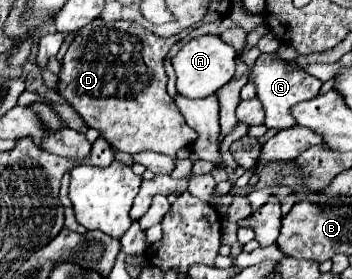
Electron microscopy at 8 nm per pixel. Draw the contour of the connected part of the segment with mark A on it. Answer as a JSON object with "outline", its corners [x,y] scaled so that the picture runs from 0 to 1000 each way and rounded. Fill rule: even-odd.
{"outline":[[[577,125],[577,133],[554,133],[554,140],[531,147],[503,183],[503,197],[486,211],[497,262],[503,262],[503,326],[537,355],[605,341],[622,312],[634,312],[639,297],[656,290],[656,276],[668,262],[668,197],[673,197],[673,183],[656,161],[645,161],[639,147],[628,147],[628,133]]]}

